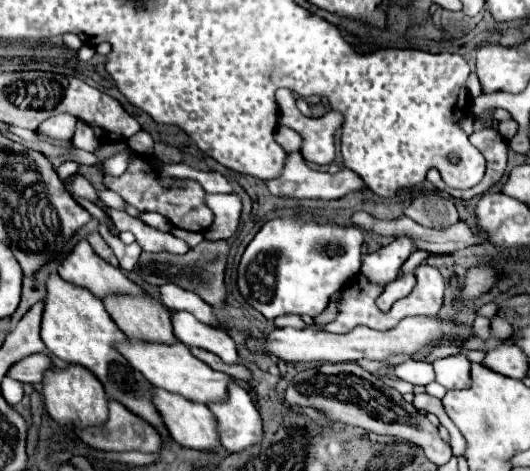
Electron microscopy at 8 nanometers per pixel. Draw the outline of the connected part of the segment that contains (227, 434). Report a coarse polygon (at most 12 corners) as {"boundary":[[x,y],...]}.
{"boundary":[[229,386],[229,402],[209,406],[229,452],[257,446],[263,420],[247,390]]}

